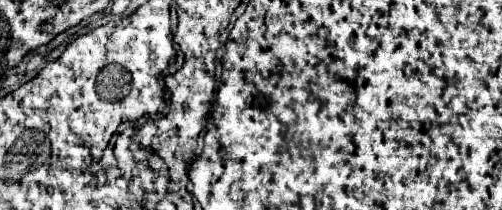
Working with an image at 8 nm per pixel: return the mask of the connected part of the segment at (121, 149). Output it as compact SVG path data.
M122 133L118 135L115 147L113 149L117 162L123 164L123 166L126 166L126 168L129 168L130 155L132 154L131 150L129 149L129 145L130 138Z

